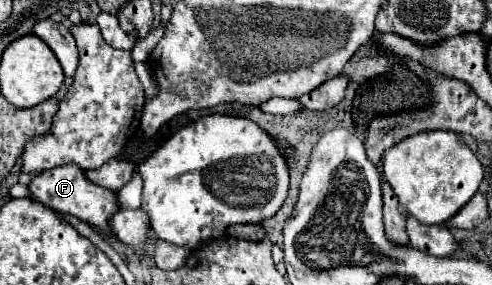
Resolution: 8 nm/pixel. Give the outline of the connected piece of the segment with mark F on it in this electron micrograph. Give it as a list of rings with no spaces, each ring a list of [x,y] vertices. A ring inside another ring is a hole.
[[[57,166],[53,170],[45,170],[41,174],[37,174],[31,184],[29,184],[29,190],[33,194],[33,198],[57,212],[67,212],[67,214],[73,214],[77,216],[79,220],[99,228],[103,234],[107,236],[113,236],[111,228],[109,228],[109,220],[115,212],[119,212],[119,204],[117,204],[117,192],[109,190],[109,188],[103,188],[103,186],[97,186],[93,182],[89,182],[85,178],[85,174],[79,170],[79,166]]]

